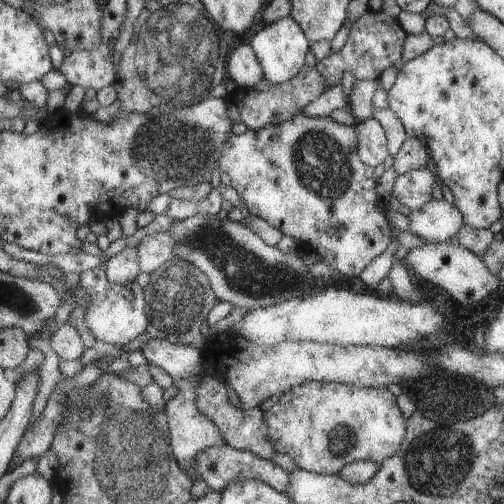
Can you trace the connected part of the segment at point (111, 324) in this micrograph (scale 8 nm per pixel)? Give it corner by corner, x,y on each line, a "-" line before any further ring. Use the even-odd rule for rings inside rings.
108,265
86,271
81,276
82,288
90,294
92,306
86,311
85,320
97,340
110,344
128,344
143,334
151,322
148,298
136,281
126,284
112,282
108,276

